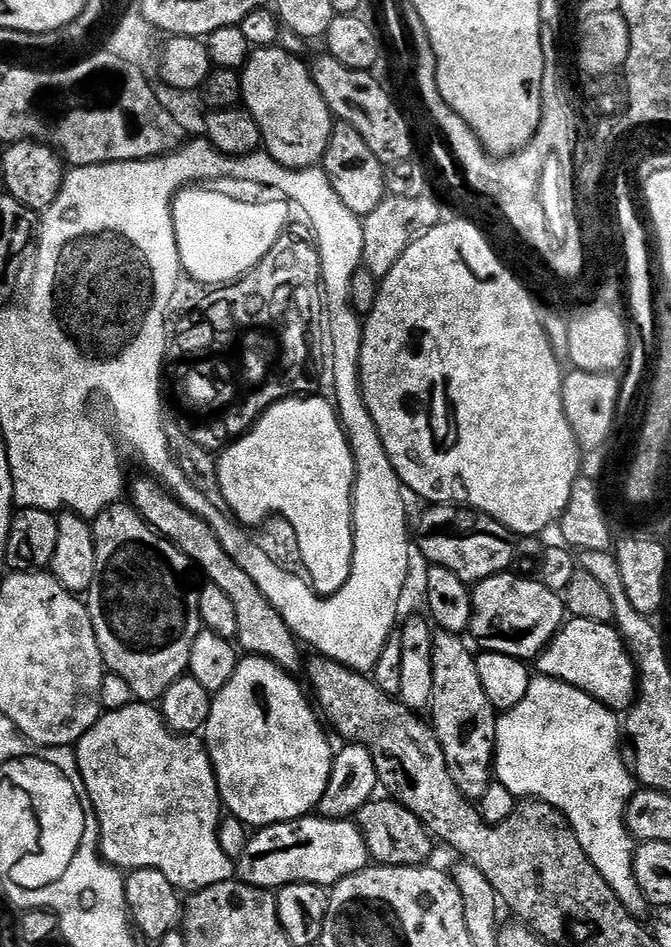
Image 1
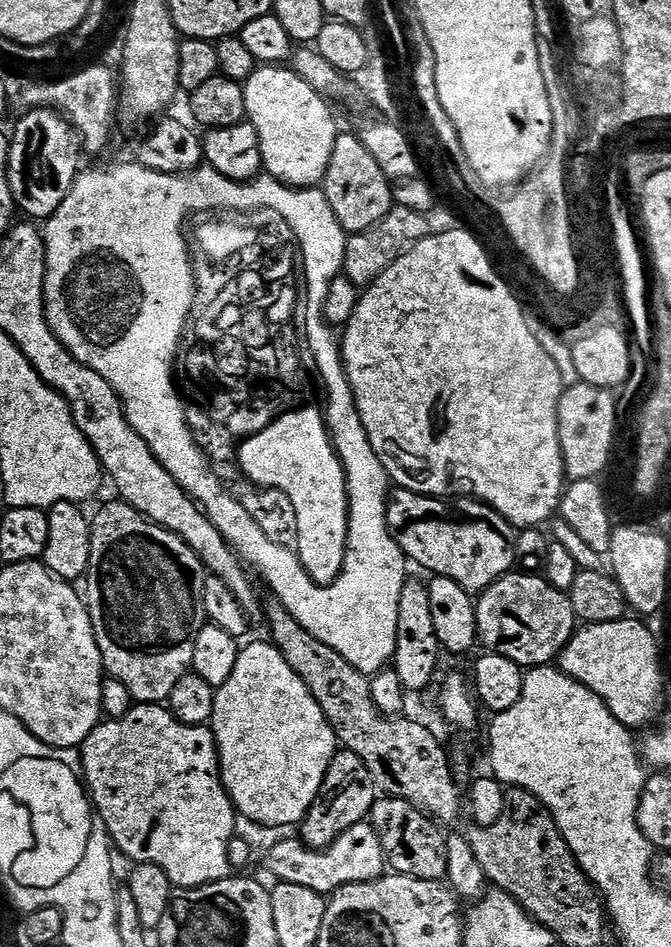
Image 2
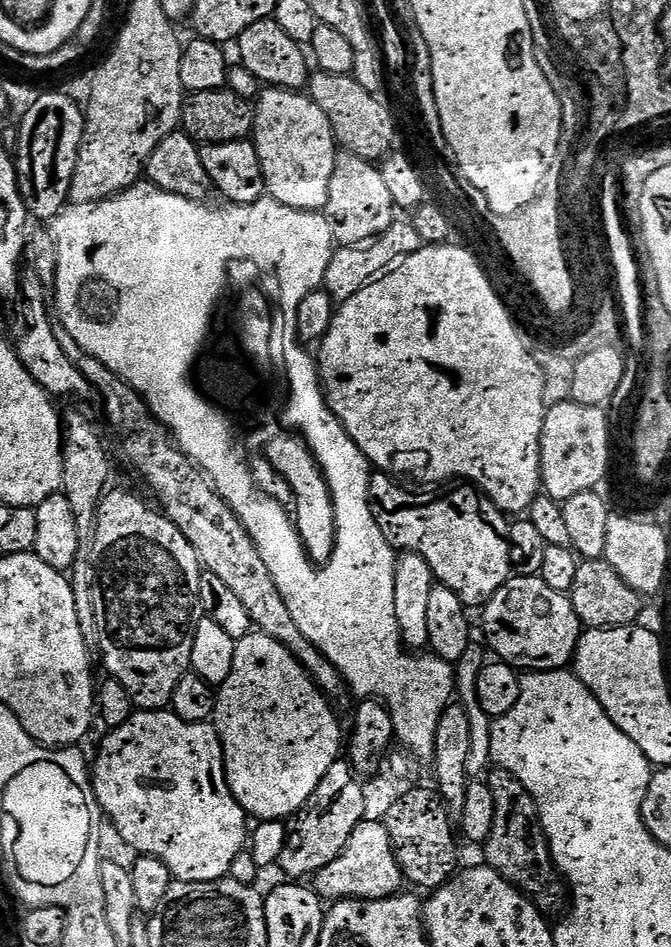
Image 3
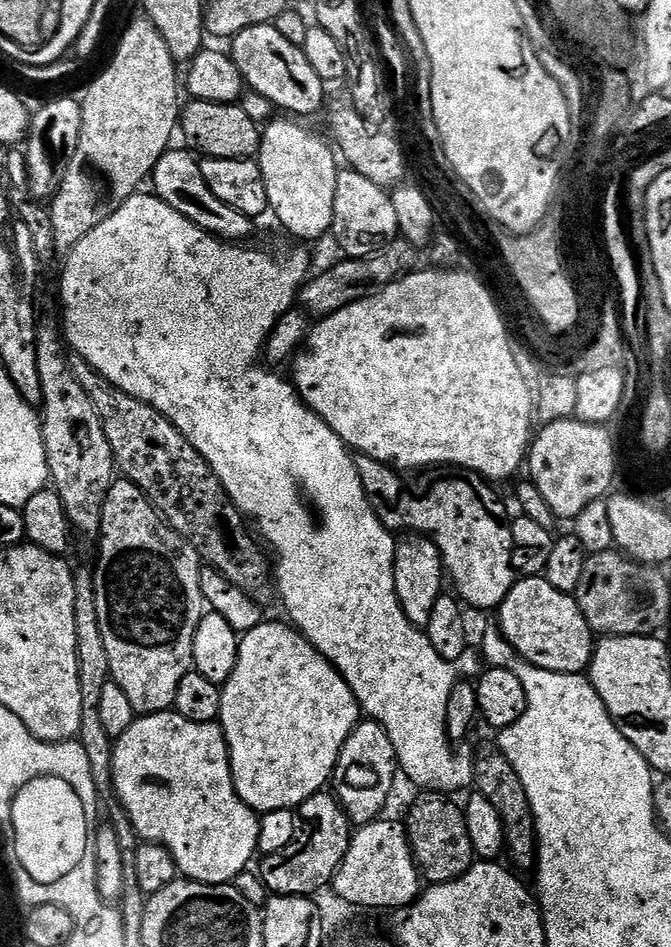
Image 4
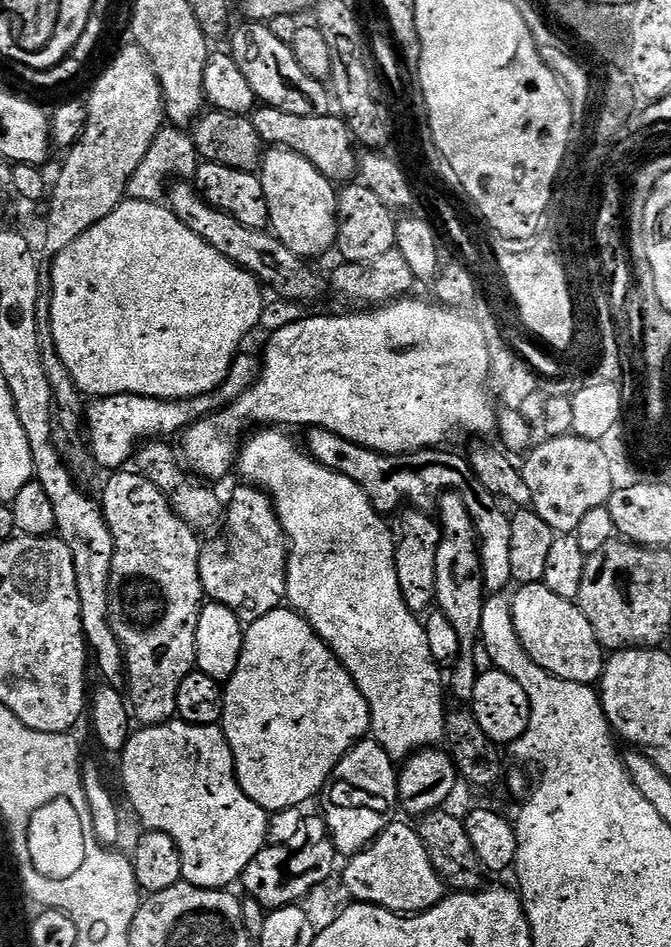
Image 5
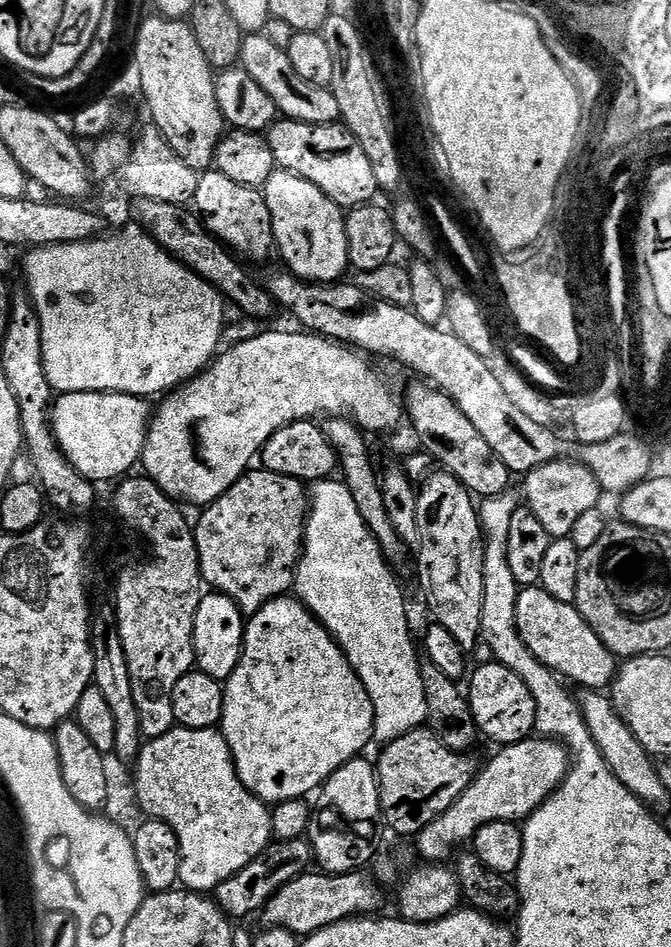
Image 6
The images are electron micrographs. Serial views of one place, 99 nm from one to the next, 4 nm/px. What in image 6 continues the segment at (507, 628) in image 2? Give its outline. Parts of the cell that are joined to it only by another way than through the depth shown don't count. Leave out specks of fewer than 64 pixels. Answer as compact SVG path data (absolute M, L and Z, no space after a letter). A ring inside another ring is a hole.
M533 586L520 589L520 597L516 603L516 629L534 658L565 681L573 680L574 683L581 684L579 687L584 690L604 690L615 680L618 671L617 657L612 655L602 638L594 634L575 604L550 598L544 588Z

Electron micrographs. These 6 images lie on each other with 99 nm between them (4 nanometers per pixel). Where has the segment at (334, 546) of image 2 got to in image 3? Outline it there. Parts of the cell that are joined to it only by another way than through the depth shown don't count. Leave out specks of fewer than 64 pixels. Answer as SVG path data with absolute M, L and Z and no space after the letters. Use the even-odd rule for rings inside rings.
M280 434L280 442L272 446L272 460L274 466L269 472L261 472L254 479L256 485L266 490L274 502L282 510L286 510L286 518L294 522L294 530L300 544L300 549L310 558L310 562L317 566L328 563L336 545L336 507L332 505L332 494L328 483L324 480L312 451L297 443L296 435Z

